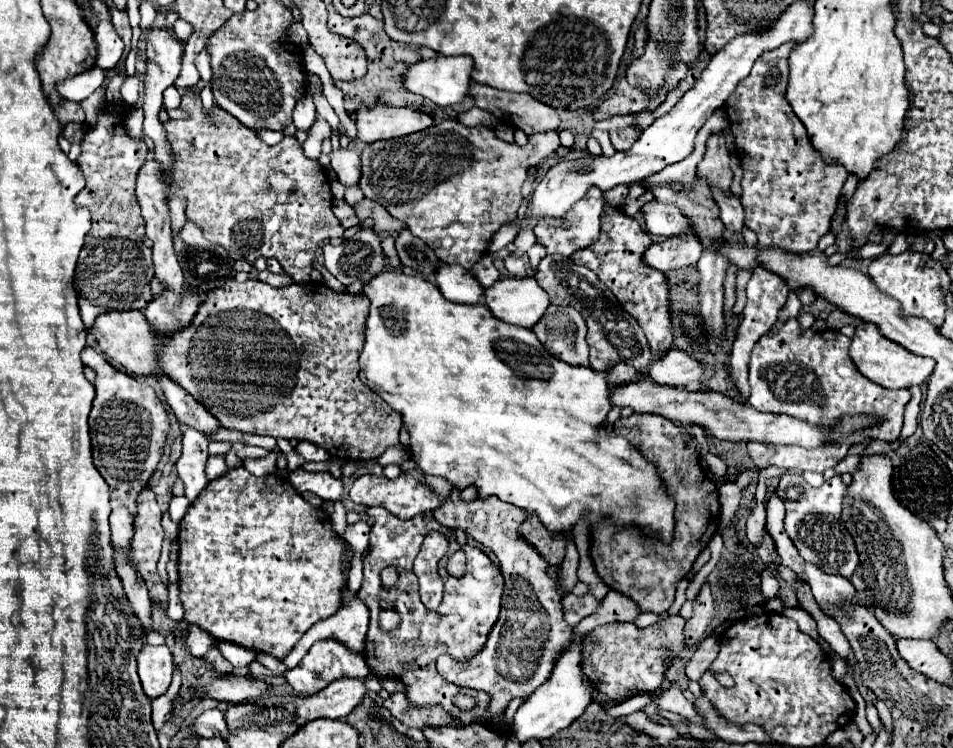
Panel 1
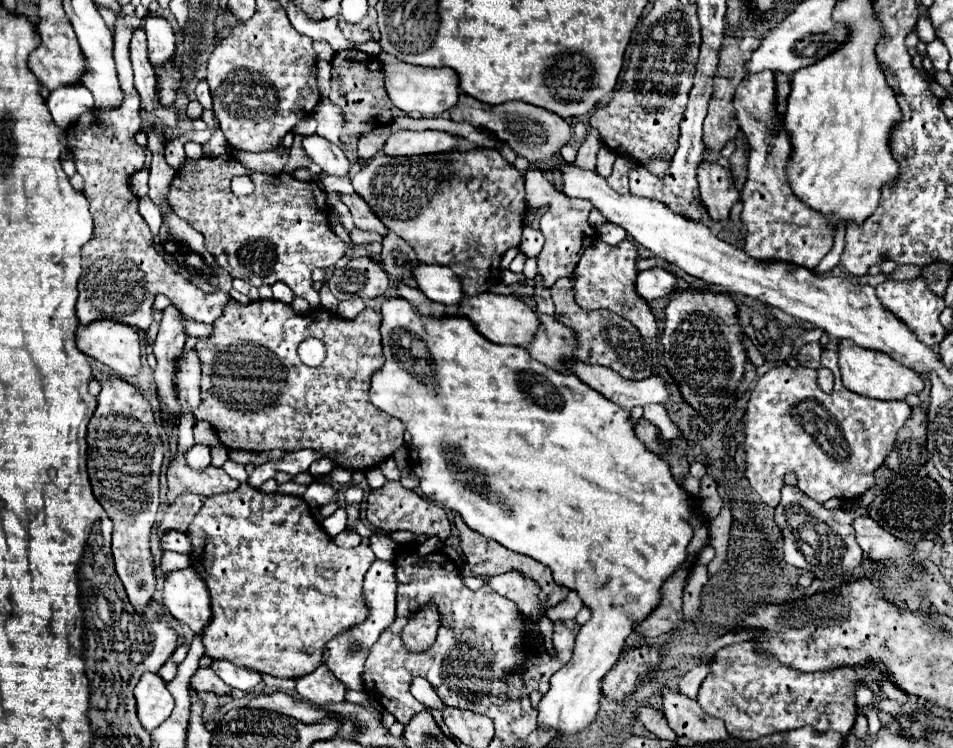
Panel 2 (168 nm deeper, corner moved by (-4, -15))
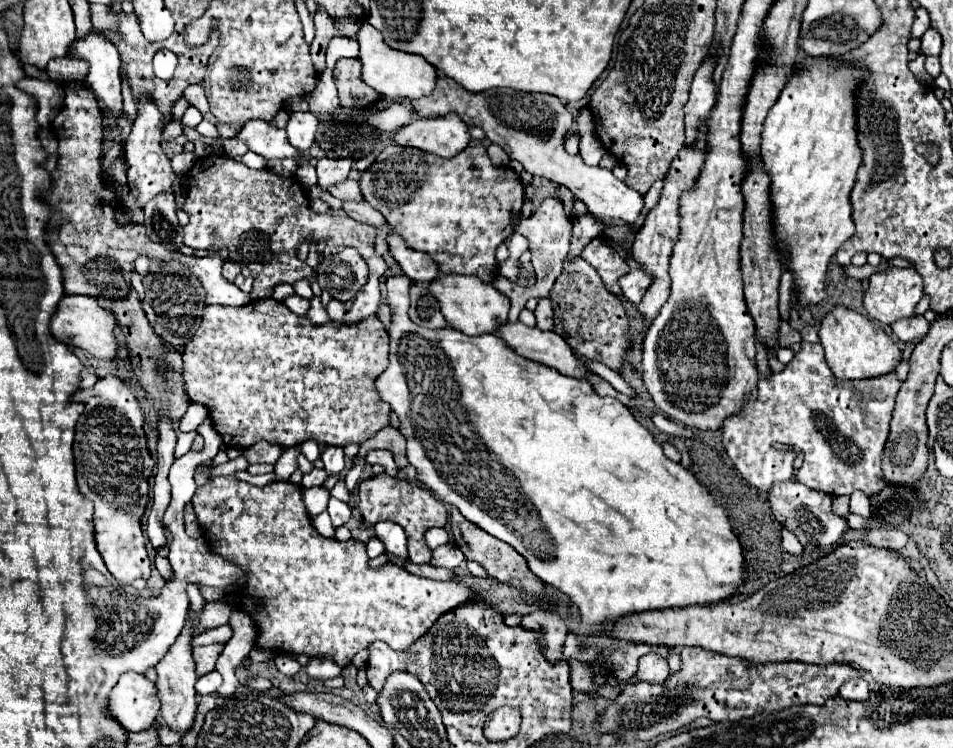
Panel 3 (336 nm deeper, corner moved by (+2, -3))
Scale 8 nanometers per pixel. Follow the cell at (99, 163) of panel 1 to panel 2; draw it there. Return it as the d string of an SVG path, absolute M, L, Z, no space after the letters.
M120 4L120 14L114 24L114 60L118 66L118 78L124 90L124 102L120 108L110 110L110 120L90 120L88 128L70 128L68 150L72 152L76 172L84 178L84 196L90 202L90 214L94 218L92 240L82 248L84 278L78 282L76 316L80 324L92 320L110 318L126 322L140 330L148 330L152 324L154 296L161 293L190 320L212 324L230 300L228 292L204 292L190 280L182 278L152 246L152 232L138 214L138 198L130 190L130 176L144 166L144 148L136 144L134 136L142 130L140 96L134 88L132 64L130 64L130 36L132 30L142 26L142 20L134 12L134 4Z

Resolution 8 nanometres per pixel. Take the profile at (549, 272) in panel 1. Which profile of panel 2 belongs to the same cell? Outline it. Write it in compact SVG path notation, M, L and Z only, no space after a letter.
M558 280L556 286L550 290L554 306L556 306L556 320L566 324L574 330L578 346L574 356L586 364L600 364L612 368L622 378L642 380L652 376L652 346L640 336L640 332L622 316L610 310L582 310L572 292L572 280Z

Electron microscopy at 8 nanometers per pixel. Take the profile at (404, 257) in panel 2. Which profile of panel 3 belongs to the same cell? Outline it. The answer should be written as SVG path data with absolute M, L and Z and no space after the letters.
M346 202L346 204L344 204L344 212L346 212L350 218L358 220L358 222L364 222L364 224L374 226L376 230L388 226L386 218L384 218L376 208L372 208L372 206L366 204L366 202Z

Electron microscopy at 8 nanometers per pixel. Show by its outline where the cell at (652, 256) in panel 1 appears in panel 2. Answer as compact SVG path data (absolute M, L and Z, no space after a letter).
M652 268L652 270L644 270L638 274L636 292L646 302L654 302L662 296L672 294L676 284L678 284L678 278L672 272L668 272L664 268Z

